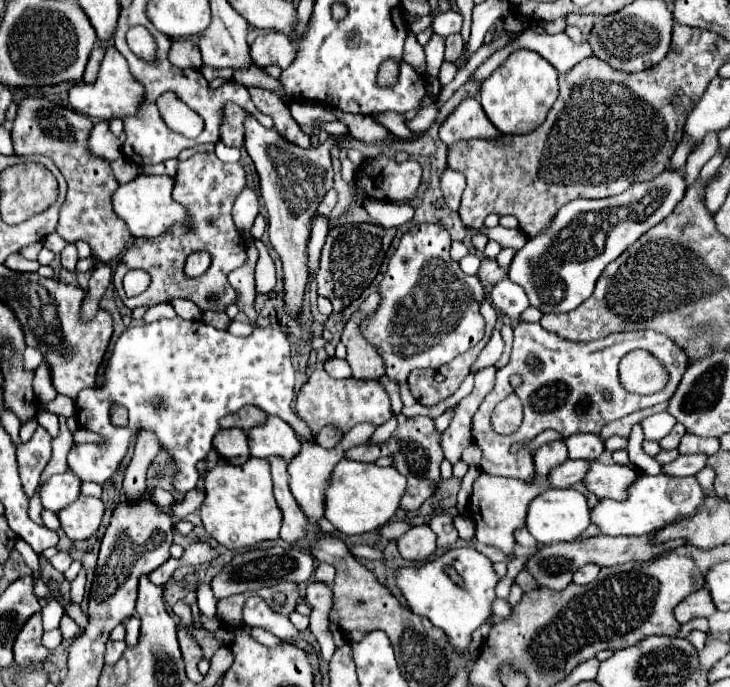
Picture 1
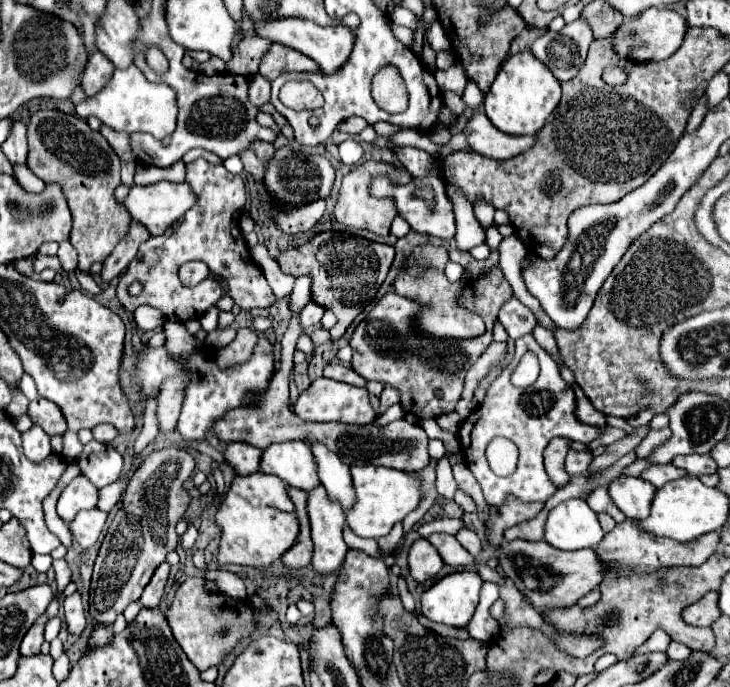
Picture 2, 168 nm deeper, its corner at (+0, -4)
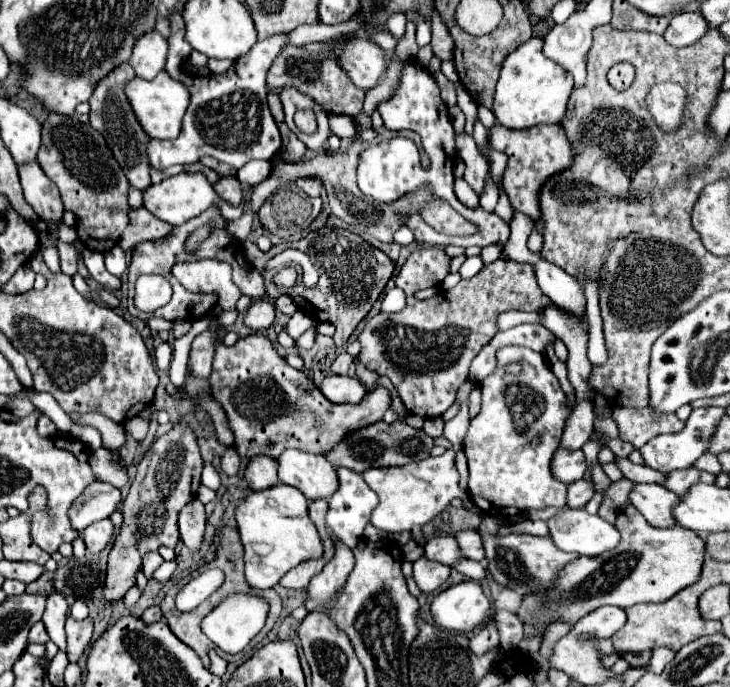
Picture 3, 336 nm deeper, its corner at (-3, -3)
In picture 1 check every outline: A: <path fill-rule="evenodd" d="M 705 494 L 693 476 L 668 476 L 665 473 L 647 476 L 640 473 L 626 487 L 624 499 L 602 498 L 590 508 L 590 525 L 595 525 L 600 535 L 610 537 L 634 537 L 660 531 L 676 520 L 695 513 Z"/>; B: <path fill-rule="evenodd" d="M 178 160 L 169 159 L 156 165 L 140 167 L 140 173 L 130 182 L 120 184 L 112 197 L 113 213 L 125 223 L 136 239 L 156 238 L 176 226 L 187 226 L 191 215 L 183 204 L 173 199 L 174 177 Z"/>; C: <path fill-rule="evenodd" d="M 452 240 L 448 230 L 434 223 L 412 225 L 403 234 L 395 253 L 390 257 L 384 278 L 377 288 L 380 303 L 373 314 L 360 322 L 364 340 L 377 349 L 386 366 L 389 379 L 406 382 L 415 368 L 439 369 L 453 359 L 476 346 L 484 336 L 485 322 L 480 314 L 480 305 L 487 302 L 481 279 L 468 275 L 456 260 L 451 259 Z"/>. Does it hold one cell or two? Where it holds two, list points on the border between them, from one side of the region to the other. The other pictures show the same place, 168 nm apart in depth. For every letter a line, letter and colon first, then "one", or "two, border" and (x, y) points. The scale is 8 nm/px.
A: one
B: two, border (140, 173), (164, 174), (173, 177)
C: one

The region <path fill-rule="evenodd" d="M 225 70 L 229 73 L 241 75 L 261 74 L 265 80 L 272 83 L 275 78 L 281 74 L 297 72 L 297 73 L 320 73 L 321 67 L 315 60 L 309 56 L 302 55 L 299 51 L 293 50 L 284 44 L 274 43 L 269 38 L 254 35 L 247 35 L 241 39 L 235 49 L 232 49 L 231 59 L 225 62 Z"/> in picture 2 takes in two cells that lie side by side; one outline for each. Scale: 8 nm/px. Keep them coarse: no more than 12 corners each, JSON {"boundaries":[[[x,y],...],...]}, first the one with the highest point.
{"boundaries":[[[247,35],[225,62],[229,73],[258,73],[273,41]],[[273,43],[258,74],[272,83],[281,74],[320,73],[309,56]]]}

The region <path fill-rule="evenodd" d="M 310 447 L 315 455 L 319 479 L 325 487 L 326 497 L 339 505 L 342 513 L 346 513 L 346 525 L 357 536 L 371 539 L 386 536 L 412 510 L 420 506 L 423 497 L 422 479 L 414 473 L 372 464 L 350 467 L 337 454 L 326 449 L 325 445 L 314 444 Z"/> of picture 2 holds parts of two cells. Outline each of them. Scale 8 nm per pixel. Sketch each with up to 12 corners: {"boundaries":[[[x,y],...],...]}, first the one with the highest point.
{"boundaries":[[[310,445],[326,497],[342,513],[356,506],[350,466]],[[372,464],[350,470],[346,525],[386,536],[420,506],[422,479]]]}

